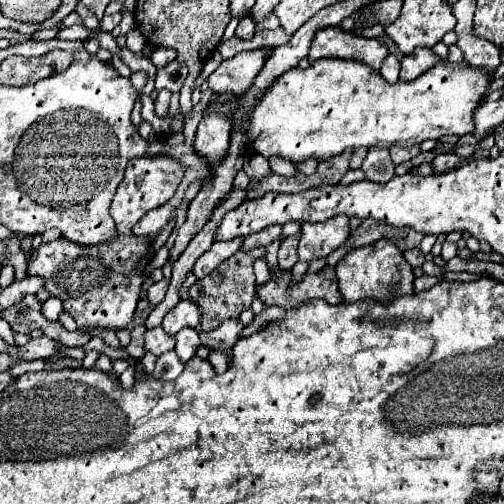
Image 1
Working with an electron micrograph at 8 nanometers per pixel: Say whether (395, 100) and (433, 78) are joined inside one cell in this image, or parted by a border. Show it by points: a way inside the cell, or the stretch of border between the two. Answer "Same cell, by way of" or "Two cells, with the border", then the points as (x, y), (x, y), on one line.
Same cell, by way of (413, 88)

